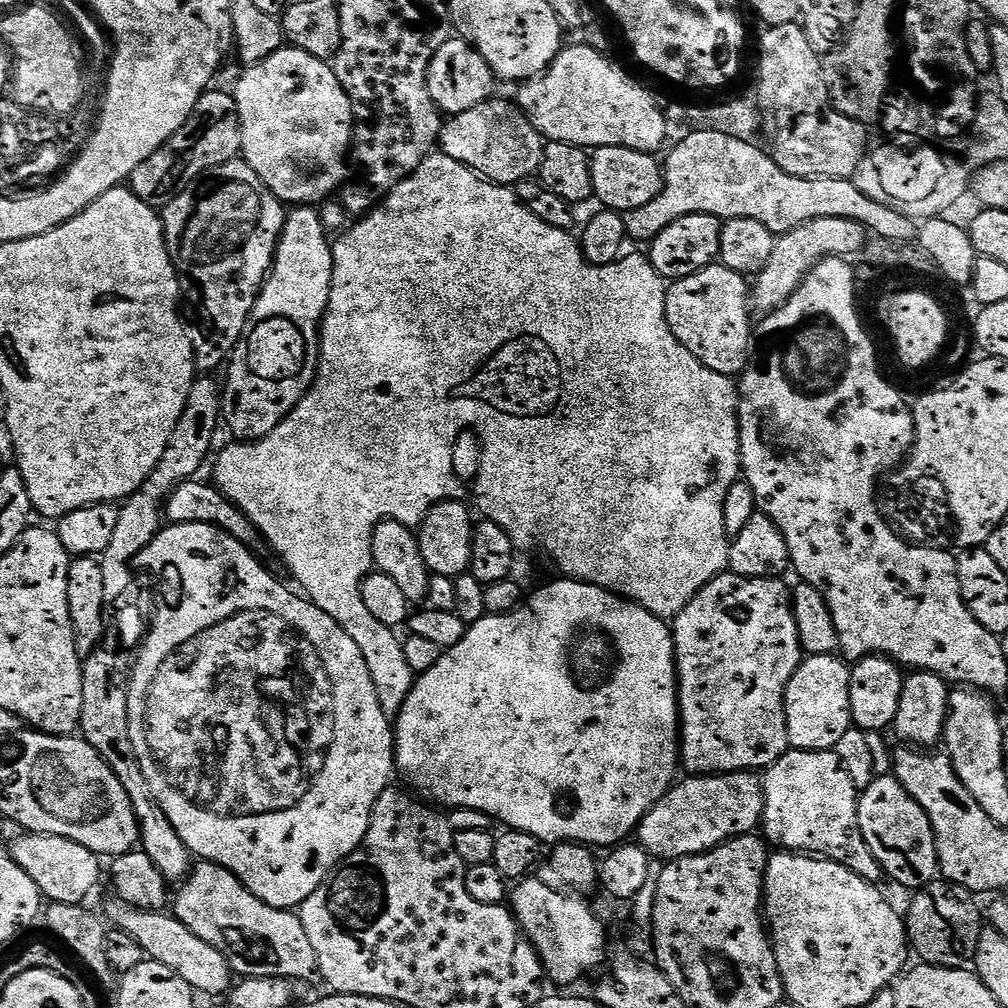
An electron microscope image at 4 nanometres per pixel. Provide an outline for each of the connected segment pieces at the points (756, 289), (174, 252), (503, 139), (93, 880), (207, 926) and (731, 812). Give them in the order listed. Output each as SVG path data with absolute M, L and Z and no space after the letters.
M818 218L790 230L784 236L777 236L774 254L770 254L770 262L766 262L766 266L751 285L751 303L757 309L760 307L761 313L773 312L787 300L788 295L802 283L804 275L819 260L823 260L825 256L855 257L869 238L868 229L858 222L850 222L850 218Z
M237 158L173 195L162 219L168 253L183 277L183 295L200 303L200 332L205 344L195 349L196 367L201 373L212 374L224 359L229 359L224 348L236 343L237 347L249 327L252 307L272 271L286 208L251 166Z
M493 98L483 100L478 106L465 112L457 112L451 118L445 119L440 130L438 148L443 155L454 158L455 163L462 162L465 169L473 168L485 180L490 180L493 184L513 186L519 180L527 180L539 173L545 143L544 137L540 135L539 130L533 126L530 118L521 108L515 103L507 104L504 100Z
M30 832L20 834L10 849L12 861L38 886L41 897L54 904L84 904L100 880L101 857L70 838Z
M197 863L179 888L180 893L174 896L176 919L181 920L191 932L198 934L202 942L210 942L210 946L223 952L237 977L286 976L293 982L317 979L318 954L314 954L314 946L306 935L306 926L302 926L295 911L275 908L262 902L229 868L223 868L221 864Z
M755 771L692 774L684 779L673 784L672 789L644 815L638 829L638 843L657 861L671 862L684 856L697 856L736 836L755 833L761 827L764 818L764 781Z

